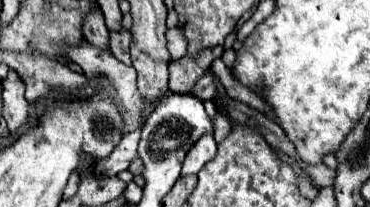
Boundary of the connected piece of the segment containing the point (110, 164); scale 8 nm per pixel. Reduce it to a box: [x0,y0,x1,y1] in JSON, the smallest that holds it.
[95,129,141,175]

